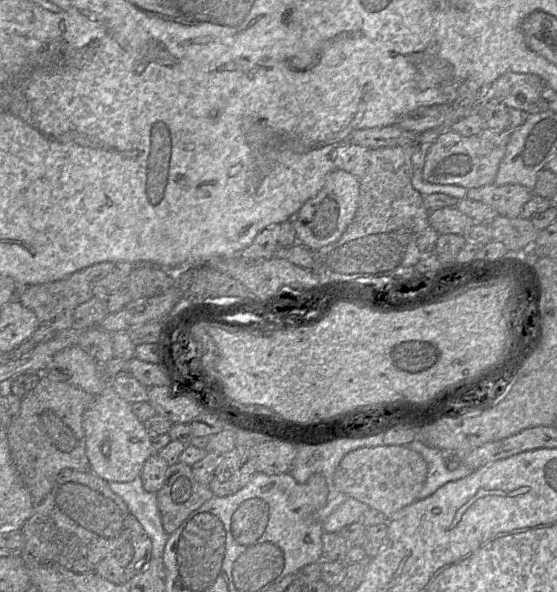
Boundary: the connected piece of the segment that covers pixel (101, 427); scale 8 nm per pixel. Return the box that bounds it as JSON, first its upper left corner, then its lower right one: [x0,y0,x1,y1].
[83,382,156,482]

